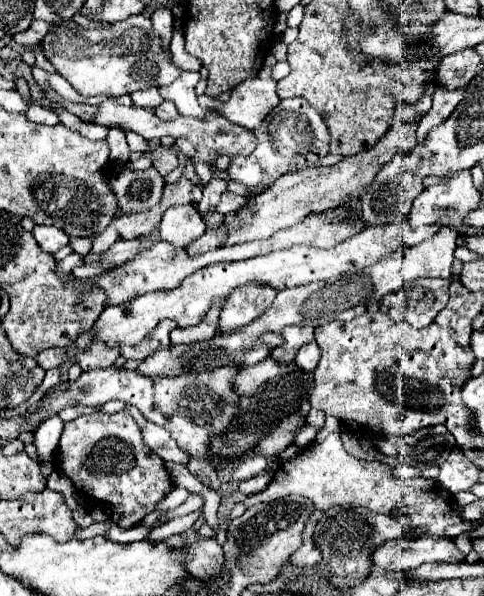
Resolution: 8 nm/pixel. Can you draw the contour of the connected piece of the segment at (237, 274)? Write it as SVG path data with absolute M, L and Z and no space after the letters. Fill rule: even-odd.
M402 218L400 222L392 222L392 224L368 226L366 230L356 234L354 238L350 238L342 244L336 244L334 248L328 248L328 250L312 248L312 246L294 246L288 250L278 250L278 252L272 252L266 256L250 258L244 262L222 262L222 264L206 266L206 268L194 272L192 276L188 276L186 280L182 280L182 284L174 290L150 292L150 294L140 296L136 300L130 300L130 302L124 302L118 306L108 306L100 314L100 318L94 322L94 326L90 328L90 334L98 342L104 342L108 348L114 348L120 344L138 344L140 340L150 336L150 332L162 320L176 320L180 328L188 328L188 326L198 324L206 316L206 312L210 310L214 298L226 300L234 288L244 286L248 282L270 284L272 288L284 290L284 288L302 286L302 284L308 284L314 280L328 280L330 276L338 276L344 272L356 272L356 270L362 270L370 264L376 264L382 258L388 258L390 254L398 252L404 246L416 246L422 240L434 238L434 234L438 234L442 224L444 222L432 224L432 226L412 228L408 218Z

